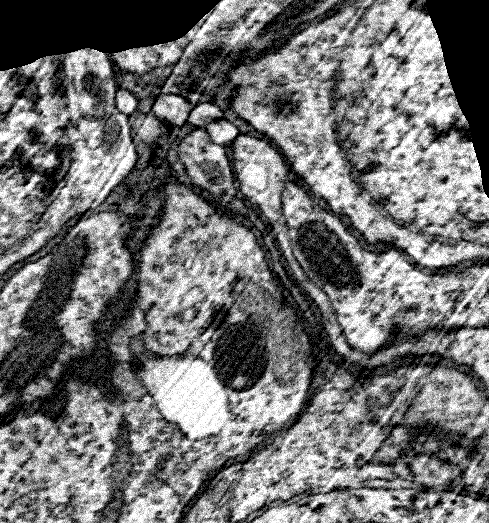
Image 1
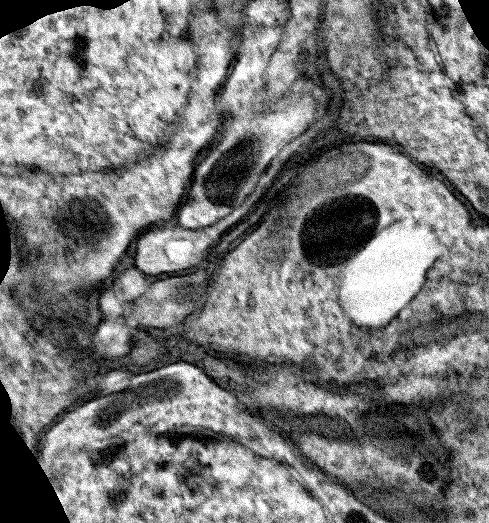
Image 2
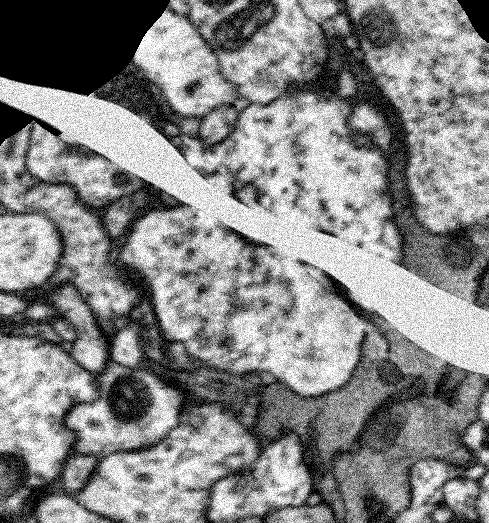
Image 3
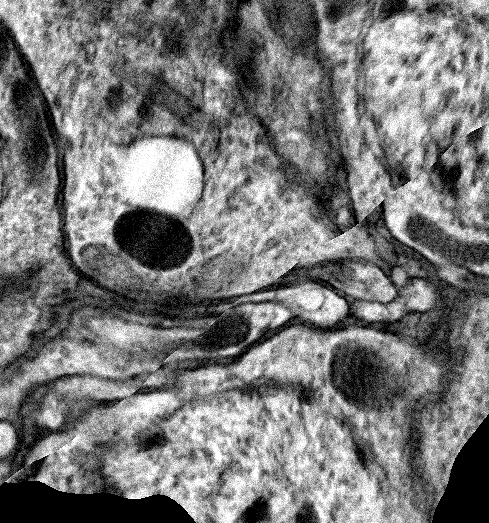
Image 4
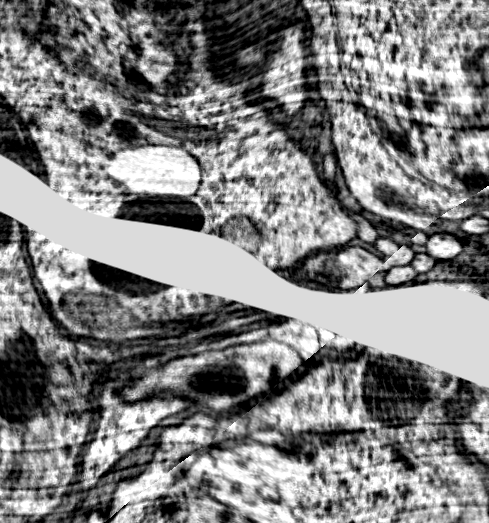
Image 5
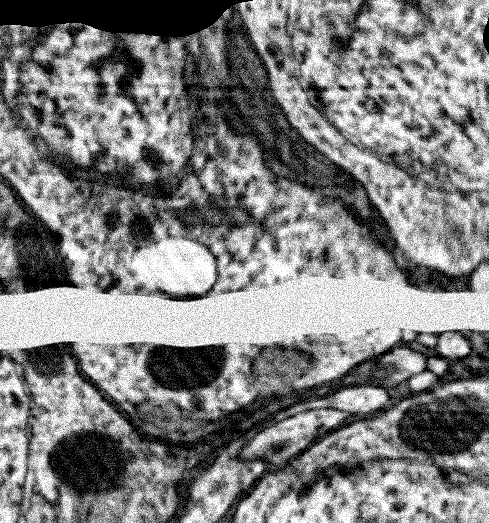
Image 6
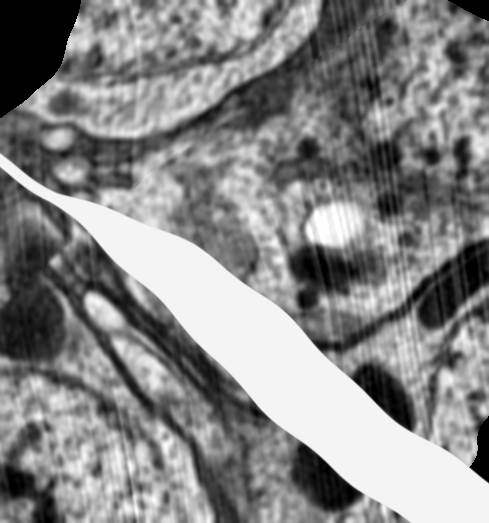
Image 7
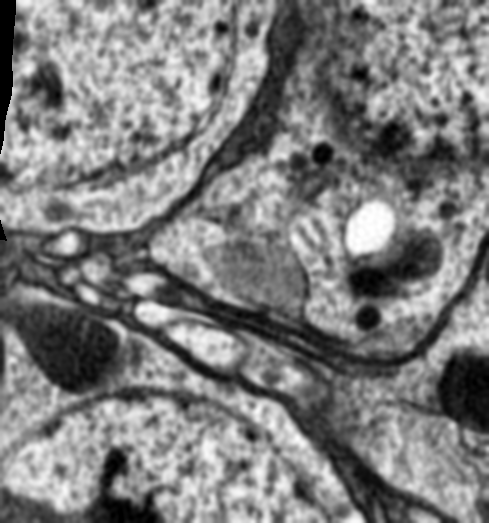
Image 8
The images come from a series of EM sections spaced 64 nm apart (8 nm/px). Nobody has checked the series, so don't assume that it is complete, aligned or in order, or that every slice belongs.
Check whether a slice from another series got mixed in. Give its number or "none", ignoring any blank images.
3

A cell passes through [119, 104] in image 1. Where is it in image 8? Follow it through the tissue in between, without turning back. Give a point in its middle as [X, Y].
[65, 245]

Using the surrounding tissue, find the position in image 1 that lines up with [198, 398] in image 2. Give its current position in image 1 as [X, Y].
[98, 174]

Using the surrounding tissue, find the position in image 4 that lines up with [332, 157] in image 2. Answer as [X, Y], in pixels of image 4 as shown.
[103, 276]

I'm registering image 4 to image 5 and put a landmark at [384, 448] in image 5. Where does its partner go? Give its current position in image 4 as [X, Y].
[339, 424]

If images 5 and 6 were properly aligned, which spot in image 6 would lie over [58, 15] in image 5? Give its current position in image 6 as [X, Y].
[71, 120]

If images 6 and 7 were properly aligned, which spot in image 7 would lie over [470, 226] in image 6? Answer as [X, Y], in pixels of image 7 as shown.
[110, 104]

